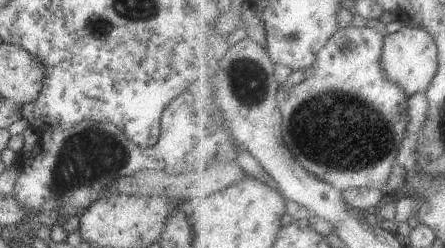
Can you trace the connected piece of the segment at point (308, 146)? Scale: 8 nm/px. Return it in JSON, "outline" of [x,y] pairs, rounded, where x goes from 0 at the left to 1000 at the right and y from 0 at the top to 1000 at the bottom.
{"outline":[[[787,101],[773,109],[762,133],[748,145],[739,177],[719,210],[719,230],[712,238],[708,262],[688,282],[667,282],[647,315],[645,331],[629,343],[625,403],[631,423],[638,460],[638,544],[643,577],[654,597],[654,613],[663,621],[663,637],[672,649],[672,661],[694,685],[699,702],[717,710],[721,726],[748,742],[753,758],[775,766],[789,766],[791,758],[831,758],[831,762],[858,762],[872,750],[879,710],[883,710],[883,685],[897,657],[897,621],[901,621],[901,589],[908,585],[910,556],[917,552],[919,516],[919,444],[924,444],[924,399],[919,383],[892,331],[883,331],[881,315],[874,315],[870,282],[861,266],[861,202],[865,194],[867,141],[861,129],[852,129],[843,109],[800,109]]]}

